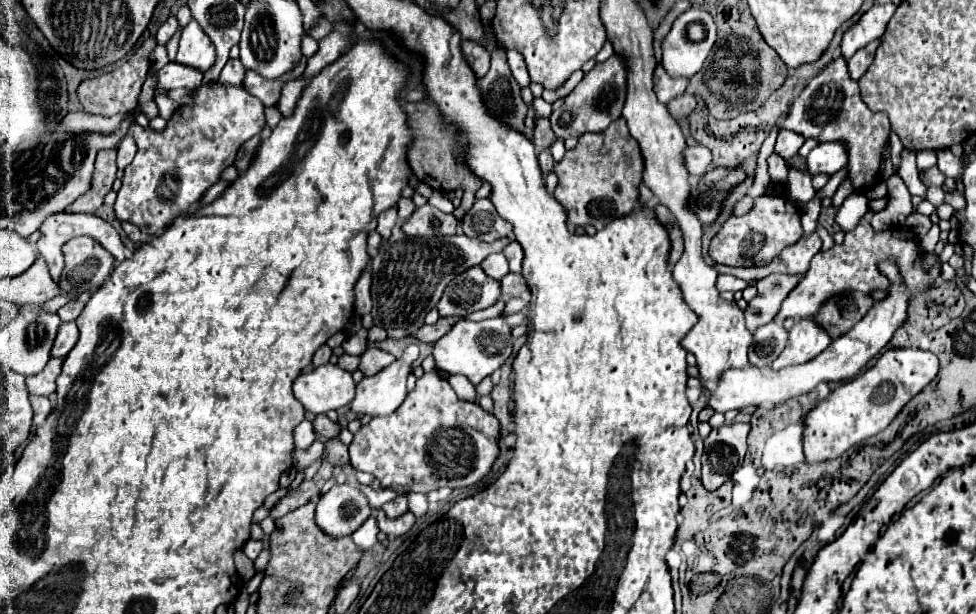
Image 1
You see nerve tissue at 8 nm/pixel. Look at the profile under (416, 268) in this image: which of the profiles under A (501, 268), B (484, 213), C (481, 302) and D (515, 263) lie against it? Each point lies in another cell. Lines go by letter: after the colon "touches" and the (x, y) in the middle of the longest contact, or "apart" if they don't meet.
A: touches (490, 255)
B: touches (480, 239)
C: touches (452, 279)
D: touches (507, 244)

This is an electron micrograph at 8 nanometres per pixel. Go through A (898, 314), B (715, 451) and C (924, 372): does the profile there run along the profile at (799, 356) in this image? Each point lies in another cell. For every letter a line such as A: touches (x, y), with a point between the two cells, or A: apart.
A: touches (800, 363)
B: apart
C: apart

